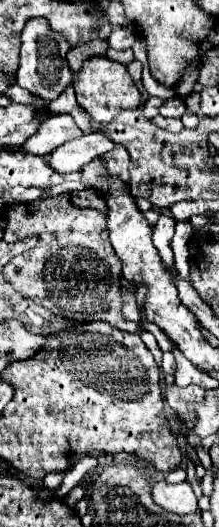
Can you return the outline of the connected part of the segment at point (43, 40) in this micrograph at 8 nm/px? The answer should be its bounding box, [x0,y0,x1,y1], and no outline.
[16,19,74,113]

